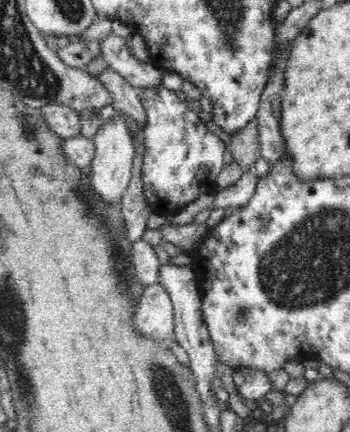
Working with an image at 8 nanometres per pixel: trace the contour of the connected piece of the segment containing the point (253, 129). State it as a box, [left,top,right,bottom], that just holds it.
[230,119,261,172]

